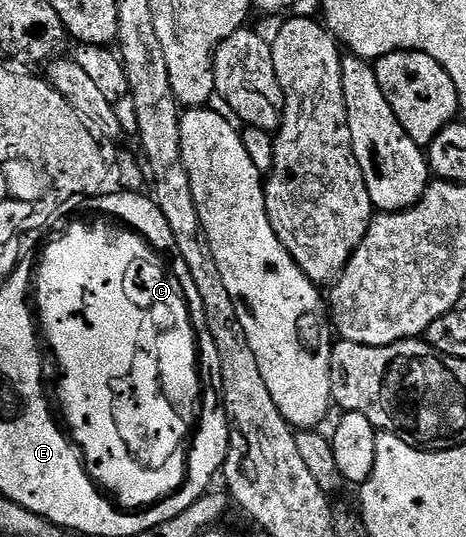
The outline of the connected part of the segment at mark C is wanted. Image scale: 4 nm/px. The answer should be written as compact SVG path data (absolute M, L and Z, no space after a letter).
M103 210L99 216L94 224L76 222L63 238L59 238L59 242L54 242L46 250L43 264L35 270L35 308L39 313L39 324L43 329L44 339L47 344L49 339L49 344L57 355L57 364L61 367L61 408L65 411L64 423L78 449L83 453L90 476L99 482L102 489L110 493L117 492L116 499L126 509L137 510L133 508L141 508L144 504L156 505L172 496L186 483L187 445L197 433L196 427L201 420L201 409L211 399L209 387L213 387L213 390L221 387L221 363L219 350L216 347L203 348L203 332L195 320L189 286L185 284L185 278L179 274L177 266L177 262L183 260L183 254L178 254L173 260L167 254L169 246L157 244L155 234L145 232L143 222L139 224L131 222L129 218L119 218L111 210Z

